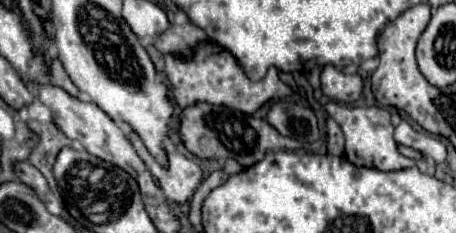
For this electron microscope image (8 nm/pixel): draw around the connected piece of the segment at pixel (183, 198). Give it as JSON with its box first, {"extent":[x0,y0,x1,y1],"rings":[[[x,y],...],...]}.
{"extent":[128,131,202,203],"rings":[[[130,131],[128,139],[132,141],[138,157],[146,163],[148,171],[160,181],[160,187],[164,189],[164,195],[170,201],[186,203],[192,197],[192,193],[196,191],[196,187],[200,185],[200,179],[202,179],[200,167],[194,161],[190,161],[184,155],[178,155],[174,151],[166,151],[168,153],[168,167],[162,167],[148,153],[148,149],[144,149],[144,143],[140,141],[140,137],[136,137],[134,131]]]}

